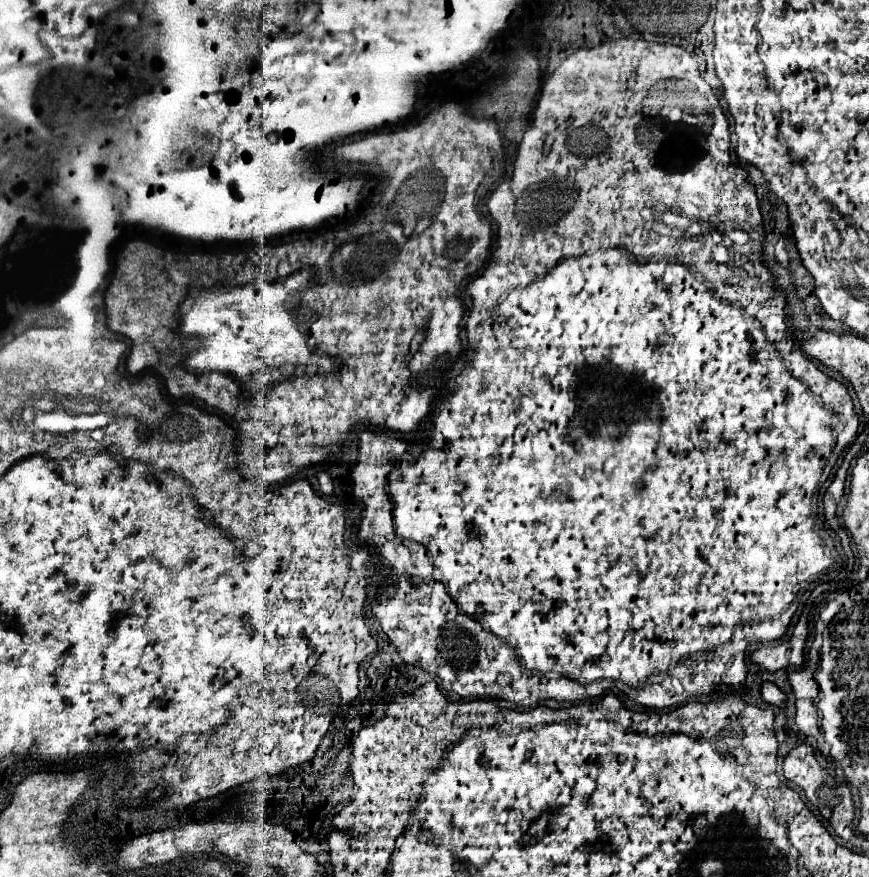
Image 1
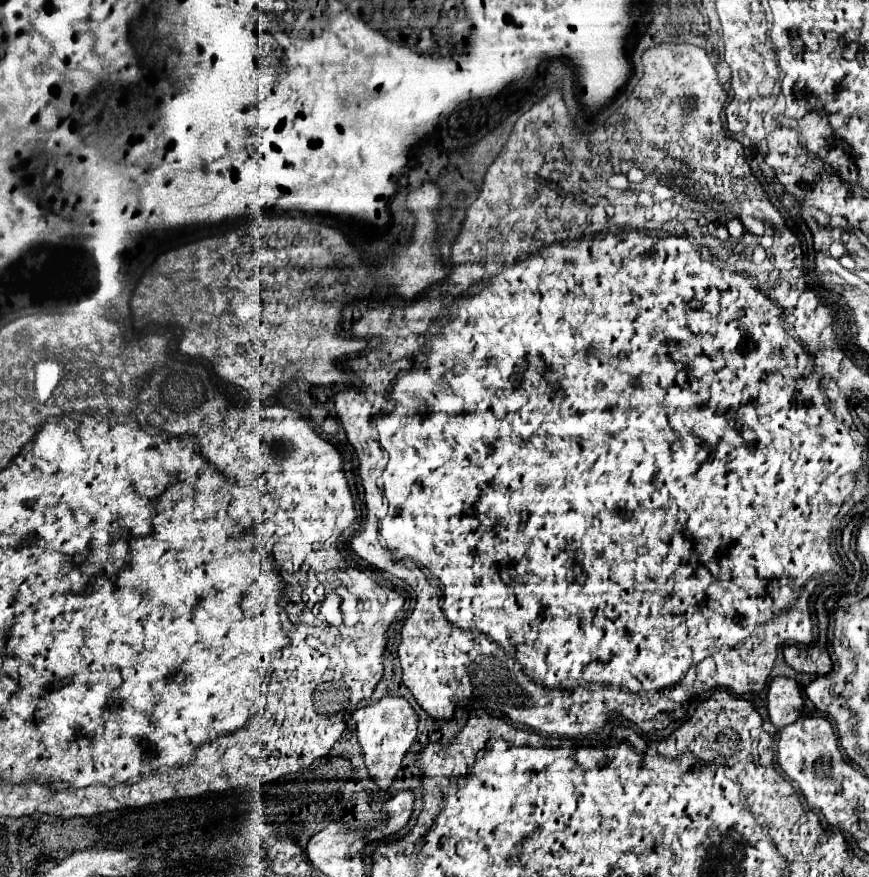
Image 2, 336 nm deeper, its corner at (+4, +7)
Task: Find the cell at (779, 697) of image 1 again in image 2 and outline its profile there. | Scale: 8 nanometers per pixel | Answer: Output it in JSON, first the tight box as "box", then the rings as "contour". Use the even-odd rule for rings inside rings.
{"box":[768,677,804,729],"contour":[[[774,677],[768,685],[768,715],[774,727],[782,729],[794,723],[804,707],[798,683],[788,677]]]}

